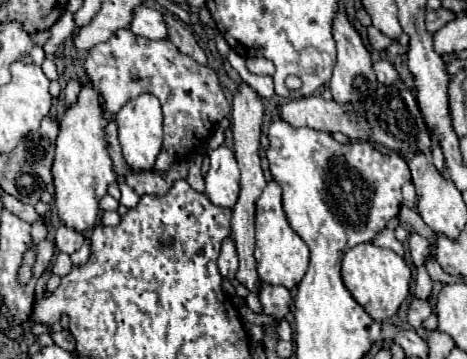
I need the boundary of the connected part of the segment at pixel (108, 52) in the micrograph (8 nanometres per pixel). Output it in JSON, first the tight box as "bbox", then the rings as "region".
{"bbox":[84,28,230,176],"region":[[[122,28],[112,34],[110,42],[88,50],[84,68],[110,114],[118,114],[126,102],[140,94],[154,94],[160,100],[164,110],[164,148],[156,158],[154,172],[162,176],[168,174],[172,162],[202,150],[216,124],[230,114],[230,104],[224,98],[216,72],[182,54],[168,38],[154,42]]]}

